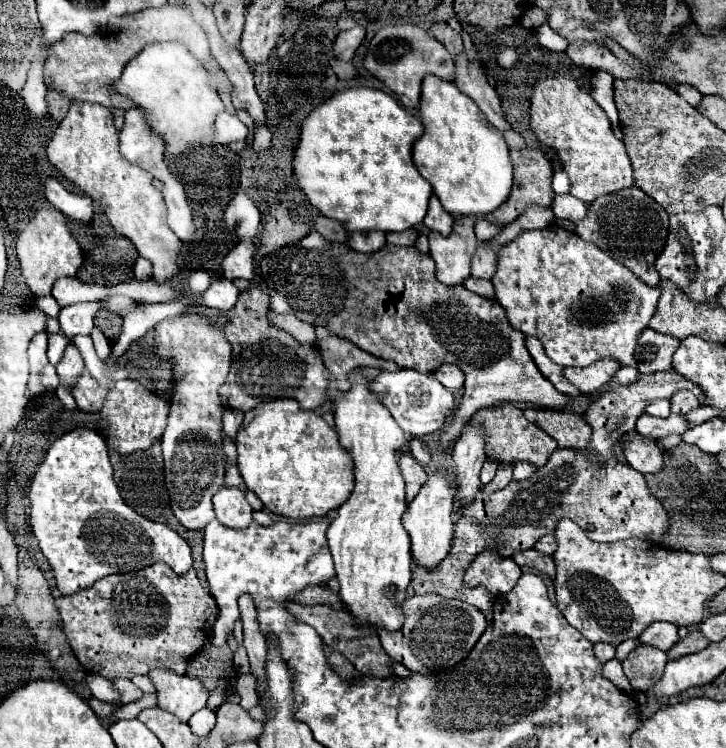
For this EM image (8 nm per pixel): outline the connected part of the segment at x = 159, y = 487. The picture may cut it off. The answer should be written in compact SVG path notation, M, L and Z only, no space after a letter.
M154 443L148 451L142 451L142 453L130 453L130 455L120 455L116 453L114 449L108 449L110 451L110 461L112 461L112 467L114 467L114 479L118 483L118 489L122 493L122 499L140 515L152 519L152 521L160 521L164 525L168 525L170 529L174 529L176 533L180 533L188 545L192 547L192 557L194 557L194 569L198 573L198 579L204 587L208 587L208 581L206 581L206 573L204 573L204 561L202 561L202 547L204 547L204 541L202 541L202 531L188 531L186 527L182 527L176 517L172 515L172 509L170 509L170 499L168 499L168 493L166 493L166 487L164 487L164 461L162 461L162 449L160 449L160 443Z

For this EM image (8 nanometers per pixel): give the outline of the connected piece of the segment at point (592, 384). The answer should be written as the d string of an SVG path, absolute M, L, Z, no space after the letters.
M600 359L590 367L564 367L564 377L582 393L592 395L596 393L604 383L608 383L616 371L620 369L618 361L612 359Z

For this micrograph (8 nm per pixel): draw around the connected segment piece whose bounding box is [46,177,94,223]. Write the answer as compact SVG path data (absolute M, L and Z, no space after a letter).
M48 179L46 181L46 199L60 209L62 213L66 213L72 219L78 221L90 221L92 219L92 199L88 195L74 195L70 191L66 191L56 179Z

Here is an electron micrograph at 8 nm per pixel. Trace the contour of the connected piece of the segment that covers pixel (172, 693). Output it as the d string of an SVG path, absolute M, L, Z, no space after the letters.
M152 669L148 673L154 687L158 689L158 707L176 715L182 723L206 707L208 691L200 679L178 675L170 669Z

